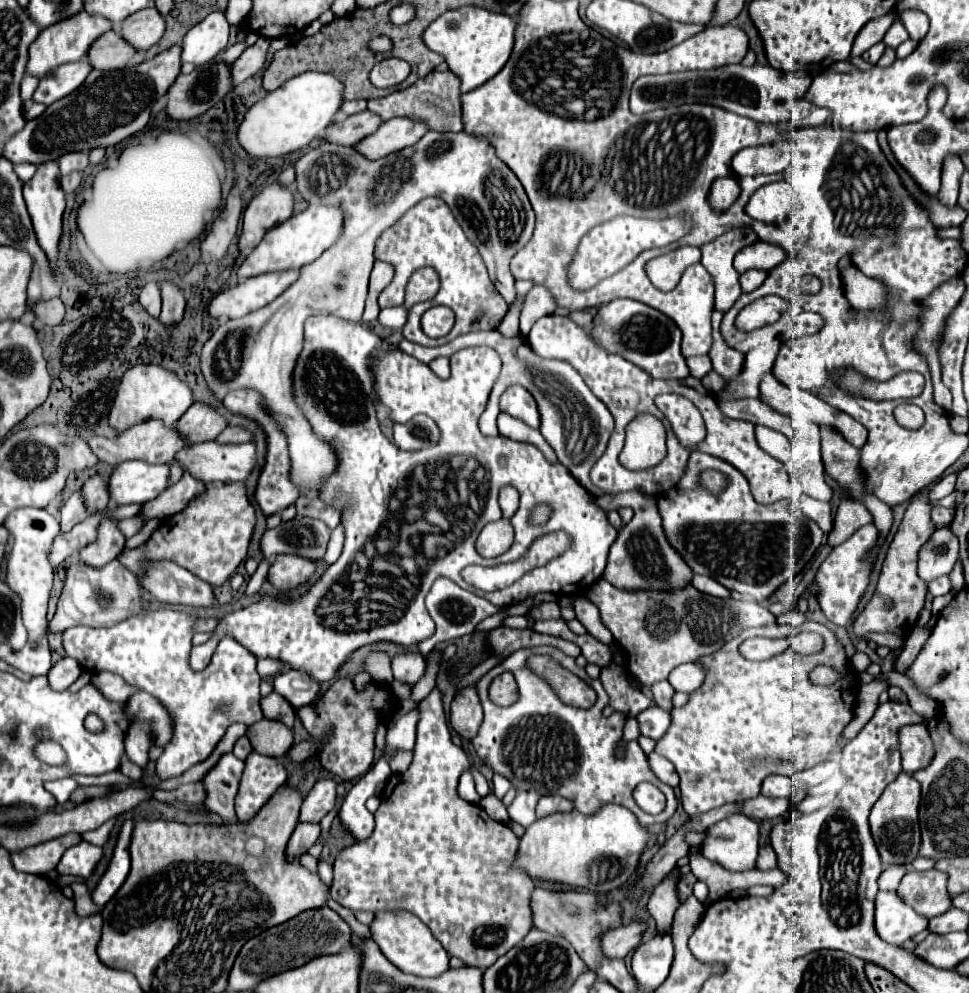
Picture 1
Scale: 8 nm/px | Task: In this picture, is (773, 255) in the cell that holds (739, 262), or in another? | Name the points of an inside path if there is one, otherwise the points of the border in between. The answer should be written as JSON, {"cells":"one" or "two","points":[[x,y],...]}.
{"cells":"one","points":[[772,256]]}

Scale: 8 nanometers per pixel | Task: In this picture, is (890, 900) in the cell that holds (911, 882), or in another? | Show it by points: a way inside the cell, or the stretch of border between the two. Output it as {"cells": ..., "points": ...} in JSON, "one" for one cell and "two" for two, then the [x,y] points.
{"cells":"two","points":[[897,891],[902,896],[903,902],[908,903],[910,907],[914,908],[916,913],[927,917],[929,920]]}

